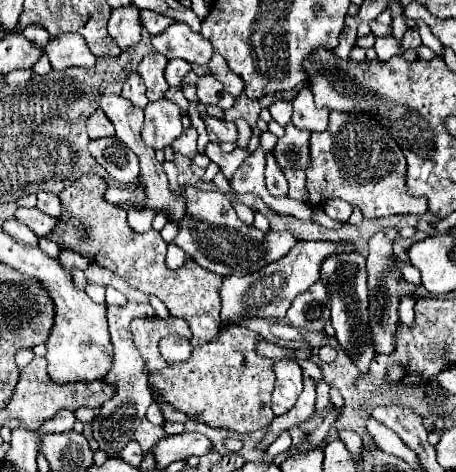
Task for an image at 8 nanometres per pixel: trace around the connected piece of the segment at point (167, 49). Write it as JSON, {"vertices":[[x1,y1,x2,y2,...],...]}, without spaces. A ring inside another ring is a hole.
{"vertices":[[174,23,164,33,152,37,152,45,168,59,180,57,192,65,206,65,214,55,212,43,200,33,190,31,186,23]]}

